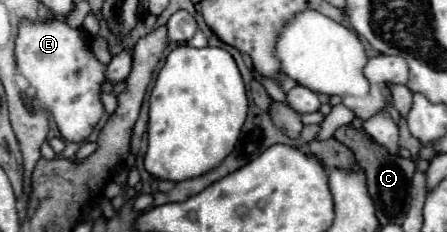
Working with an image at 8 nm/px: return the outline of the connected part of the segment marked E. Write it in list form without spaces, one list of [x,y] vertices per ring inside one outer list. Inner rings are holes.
[[[52,19],[48,23],[20,23],[16,39],[16,65],[36,89],[36,95],[30,97],[28,105],[46,107],[66,141],[86,141],[104,113],[100,85],[104,83],[106,69],[96,61],[90,47],[84,41],[70,41],[70,27],[66,21]]]

